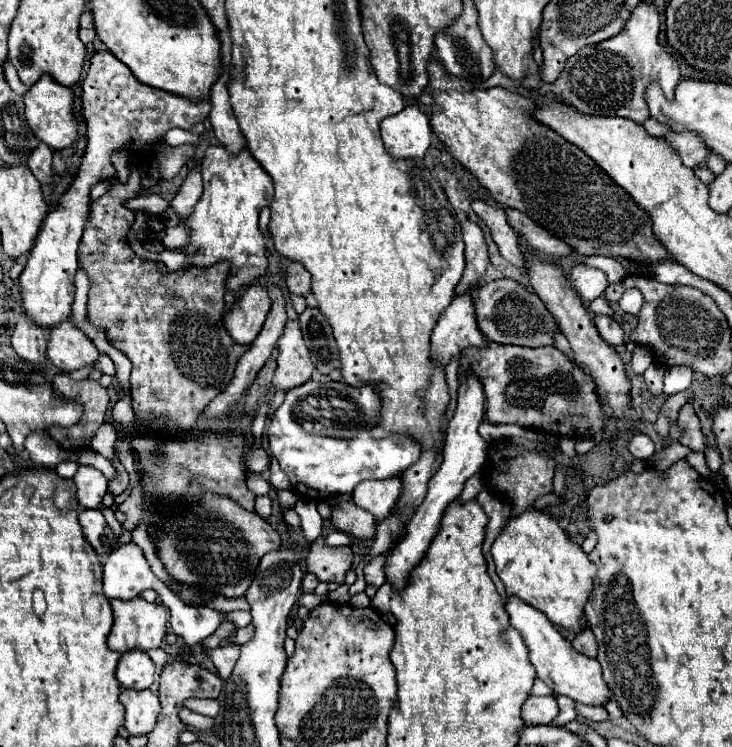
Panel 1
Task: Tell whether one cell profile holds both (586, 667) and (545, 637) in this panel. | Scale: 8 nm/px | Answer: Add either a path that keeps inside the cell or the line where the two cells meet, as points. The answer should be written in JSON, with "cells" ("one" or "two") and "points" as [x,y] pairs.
{"cells":"one","points":[[561,661]]}

